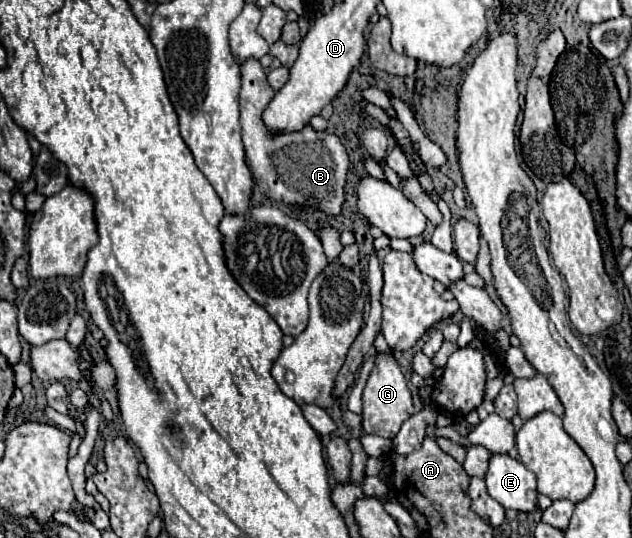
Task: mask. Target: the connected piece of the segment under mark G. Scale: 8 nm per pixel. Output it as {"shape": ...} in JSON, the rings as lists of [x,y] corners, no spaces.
{"shape":[[[376,354],[376,366],[368,376],[364,388],[364,410],[362,410],[362,428],[366,434],[376,434],[382,438],[394,438],[402,426],[402,420],[408,420],[414,414],[412,392],[404,374],[400,372],[398,362],[392,354]]]}

